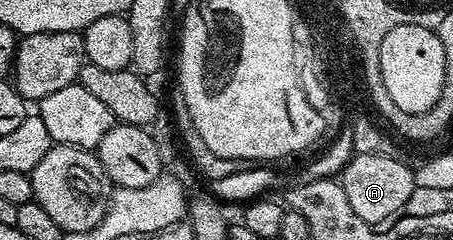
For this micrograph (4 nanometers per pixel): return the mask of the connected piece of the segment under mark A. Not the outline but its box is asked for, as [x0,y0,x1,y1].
[340,153,416,224]

